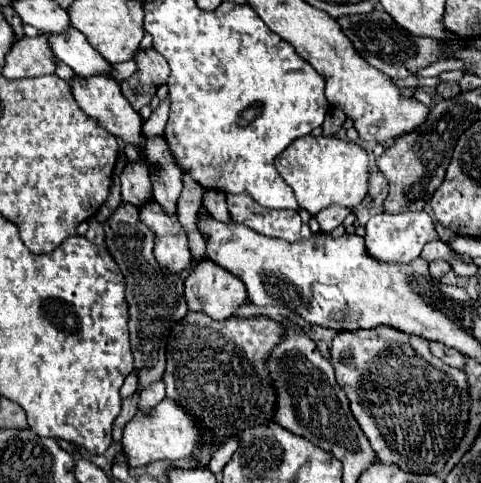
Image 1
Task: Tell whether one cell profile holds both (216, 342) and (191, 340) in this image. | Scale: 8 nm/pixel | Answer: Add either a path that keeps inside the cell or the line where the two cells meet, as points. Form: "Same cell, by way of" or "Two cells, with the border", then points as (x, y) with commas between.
Same cell, by way of (203, 341)

